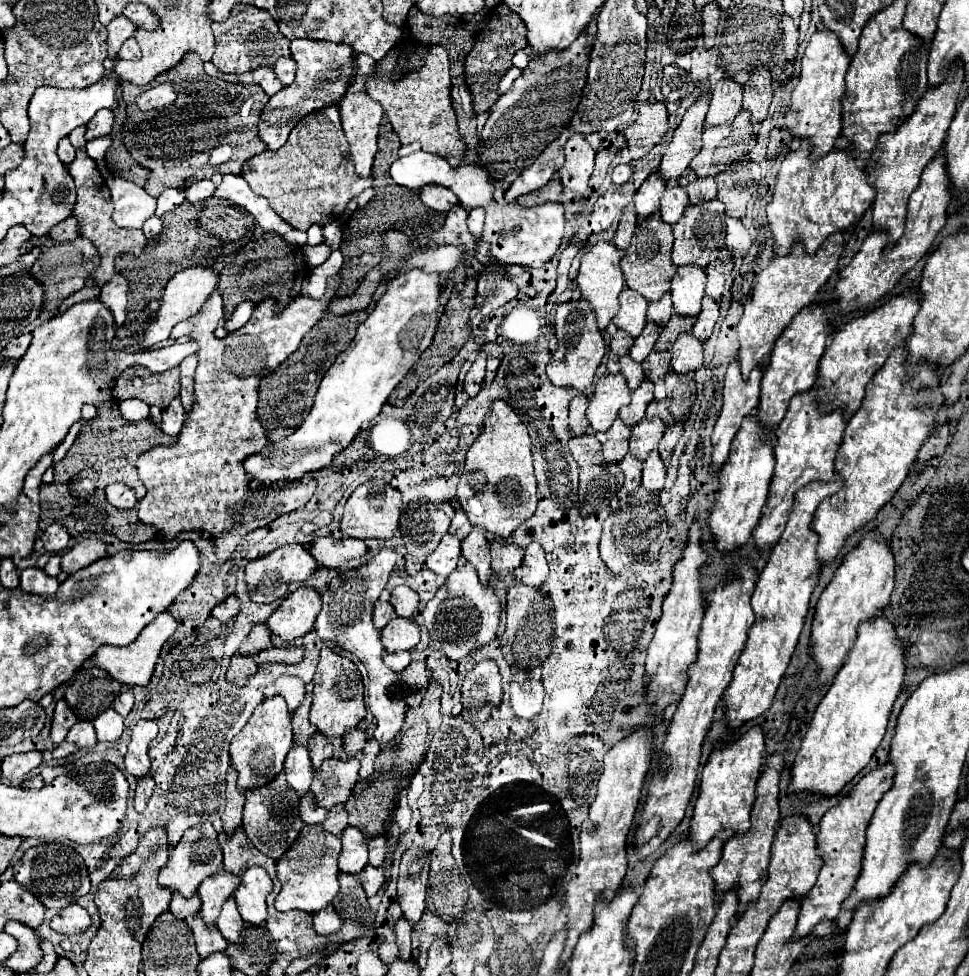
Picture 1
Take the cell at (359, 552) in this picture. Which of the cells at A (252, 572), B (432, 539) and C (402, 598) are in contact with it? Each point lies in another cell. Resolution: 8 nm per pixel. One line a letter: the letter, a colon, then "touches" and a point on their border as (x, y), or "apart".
A: touches (313, 556)
B: apart
C: apart

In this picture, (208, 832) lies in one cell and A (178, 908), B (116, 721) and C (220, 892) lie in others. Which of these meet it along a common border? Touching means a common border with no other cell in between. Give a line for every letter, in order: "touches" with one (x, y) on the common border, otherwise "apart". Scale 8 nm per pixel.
A: touches (183, 895)
B: apart
C: touches (208, 877)

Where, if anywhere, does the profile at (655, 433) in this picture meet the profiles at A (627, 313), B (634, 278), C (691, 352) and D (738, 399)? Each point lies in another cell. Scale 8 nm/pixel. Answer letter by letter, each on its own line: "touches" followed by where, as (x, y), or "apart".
A: apart
B: apart
C: apart
D: apart

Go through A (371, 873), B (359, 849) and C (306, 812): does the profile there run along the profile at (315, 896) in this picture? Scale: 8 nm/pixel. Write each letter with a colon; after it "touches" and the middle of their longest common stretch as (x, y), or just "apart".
A: apart
B: touches (339, 853)
C: touches (314, 824)

